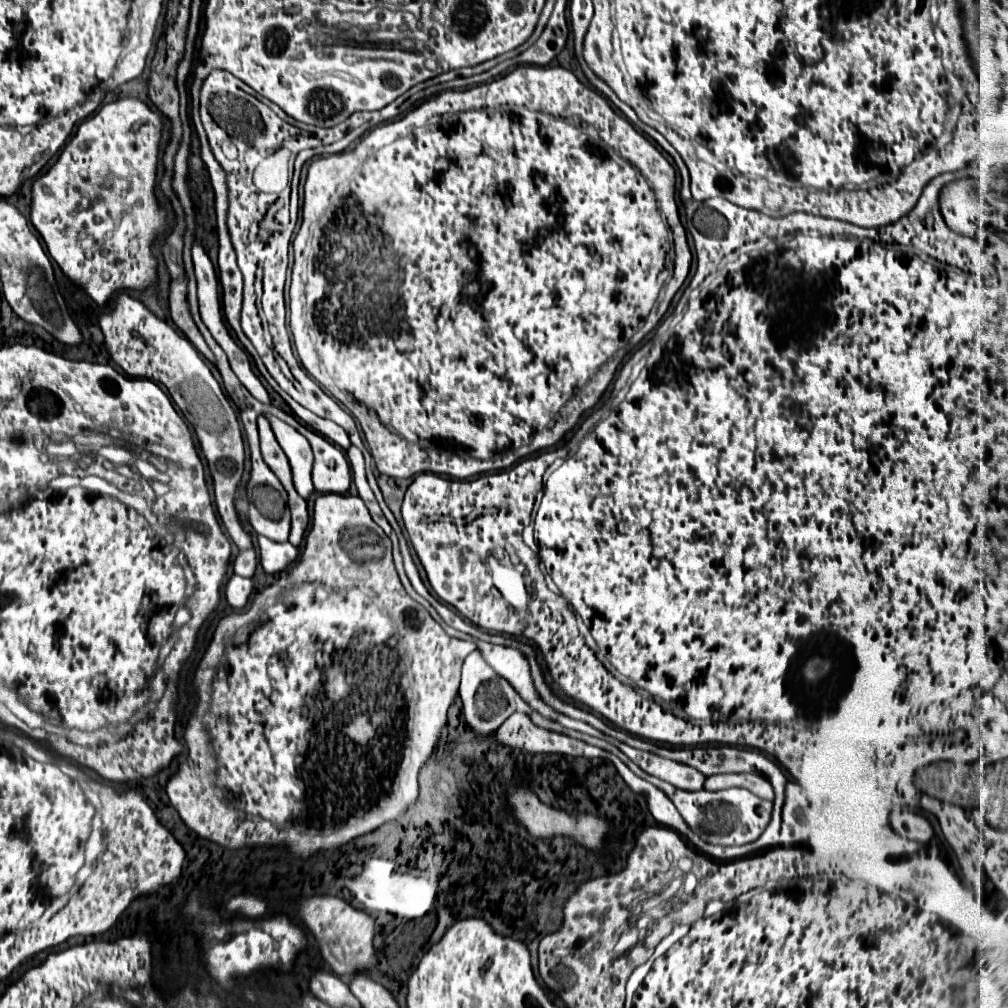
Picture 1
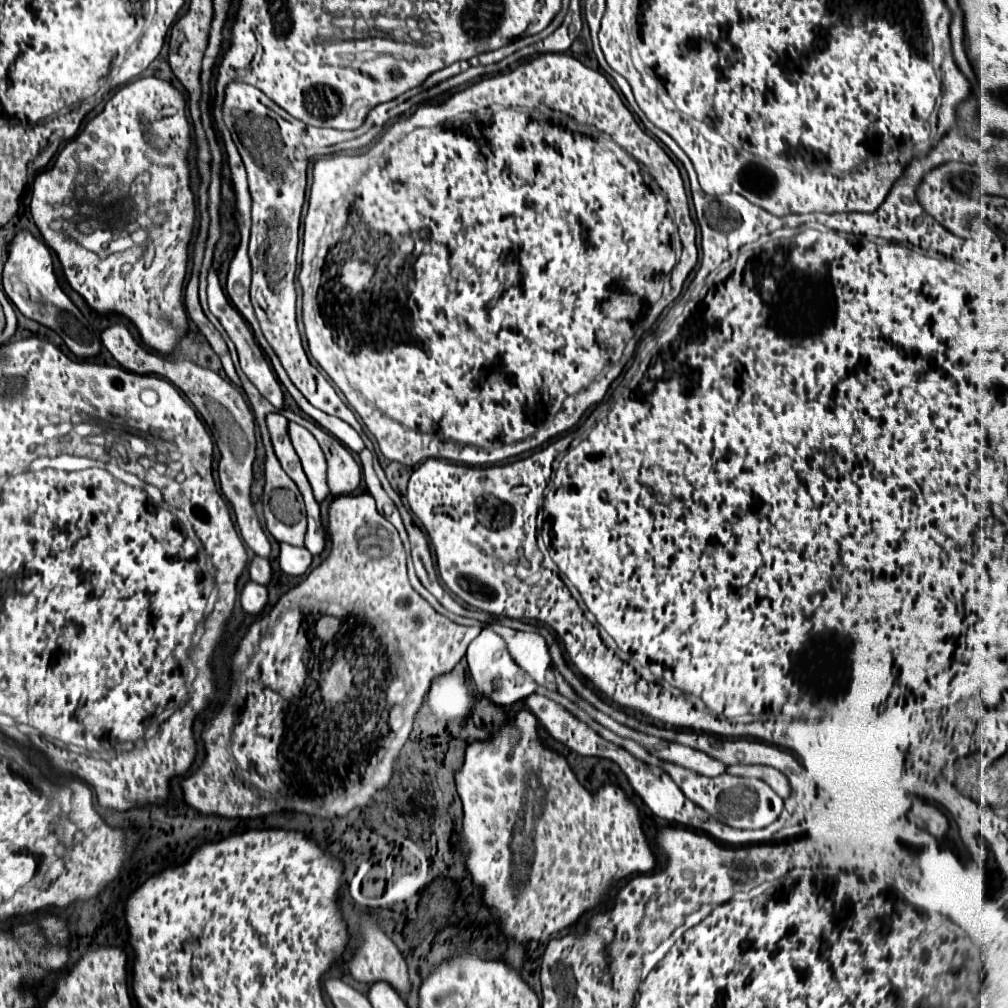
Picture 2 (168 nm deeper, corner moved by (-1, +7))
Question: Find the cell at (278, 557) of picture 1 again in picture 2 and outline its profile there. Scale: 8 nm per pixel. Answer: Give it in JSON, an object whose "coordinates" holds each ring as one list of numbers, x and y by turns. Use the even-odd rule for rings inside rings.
{"coordinates":[[280,543,278,565,288,575,304,575,312,563,312,555,306,547,292,547,288,543]]}

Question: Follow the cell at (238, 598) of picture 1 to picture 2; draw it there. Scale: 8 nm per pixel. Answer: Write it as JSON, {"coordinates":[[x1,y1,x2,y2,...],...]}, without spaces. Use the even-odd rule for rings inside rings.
{"coordinates":[[246,581,240,591,240,603,242,609,248,613,258,615,268,601,268,591,264,585,256,585,256,581]]}

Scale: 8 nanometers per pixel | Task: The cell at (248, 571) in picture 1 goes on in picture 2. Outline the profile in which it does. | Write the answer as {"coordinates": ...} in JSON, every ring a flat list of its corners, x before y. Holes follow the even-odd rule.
{"coordinates":[[256,555,250,559,248,563,248,575,252,581,260,583,260,585,266,585,270,581,270,575,272,575,272,567,270,567,270,561]]}

